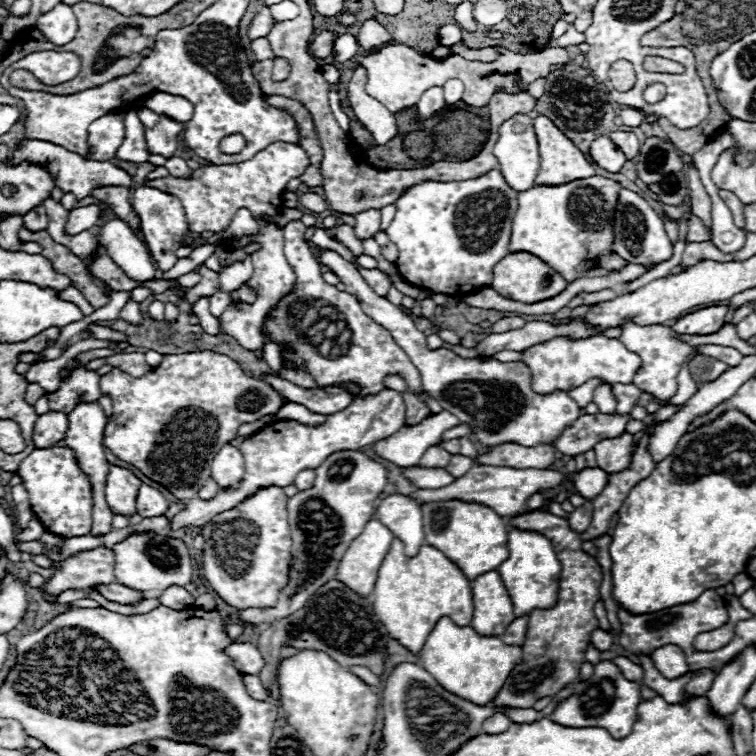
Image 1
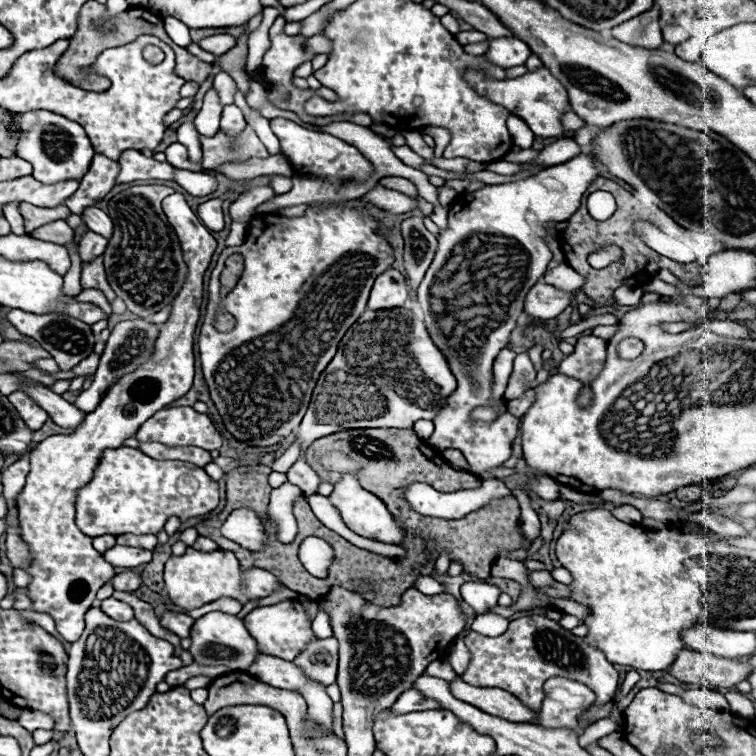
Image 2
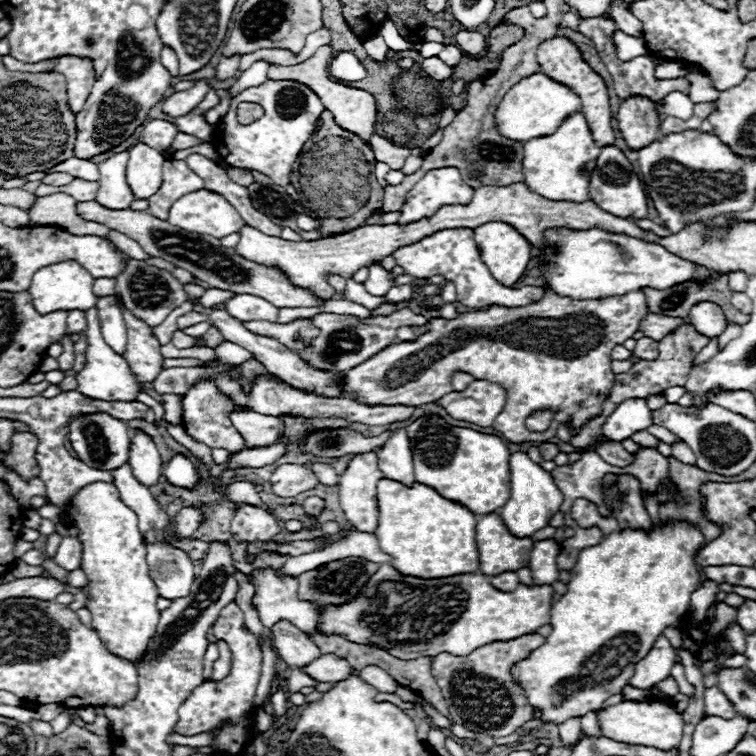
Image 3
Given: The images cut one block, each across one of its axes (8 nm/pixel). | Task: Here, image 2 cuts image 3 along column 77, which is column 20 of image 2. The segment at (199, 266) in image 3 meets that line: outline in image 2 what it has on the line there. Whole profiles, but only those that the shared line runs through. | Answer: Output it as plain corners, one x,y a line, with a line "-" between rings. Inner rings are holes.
28,202
20,204
20,212
24,216
26,222
26,232
32,232
44,224
56,222
56,220
64,220
66,216
70,216
70,210
66,206
56,206
56,208
40,208
40,206
32,206

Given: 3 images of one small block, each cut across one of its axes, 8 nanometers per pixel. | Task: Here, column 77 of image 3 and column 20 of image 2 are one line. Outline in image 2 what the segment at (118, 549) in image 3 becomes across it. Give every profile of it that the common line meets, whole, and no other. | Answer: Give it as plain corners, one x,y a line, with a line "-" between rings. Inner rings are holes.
174,192
166,196
162,200
162,208
178,234
184,260
188,264
188,278
172,304
168,322
160,330
156,352
144,366
140,366
140,370
120,378
120,382
108,390
100,406
86,416
74,434
50,436
30,452
26,486
16,500
22,540
30,546
34,558
32,566
26,570
32,576
28,598
32,600
36,612
46,612
54,618
56,630
68,642
76,642
76,638
80,638
84,630
84,614
92,606
98,588
116,574
112,564
108,564
102,554
92,548
92,538
82,534
82,530
74,524
76,490
92,478
94,466
106,448
122,446
126,438
134,436
136,430
152,414
156,414
156,410
162,410
170,402
182,398
192,388
194,332
200,320
200,306
204,298
202,278
210,266
218,242
190,210
182,194

